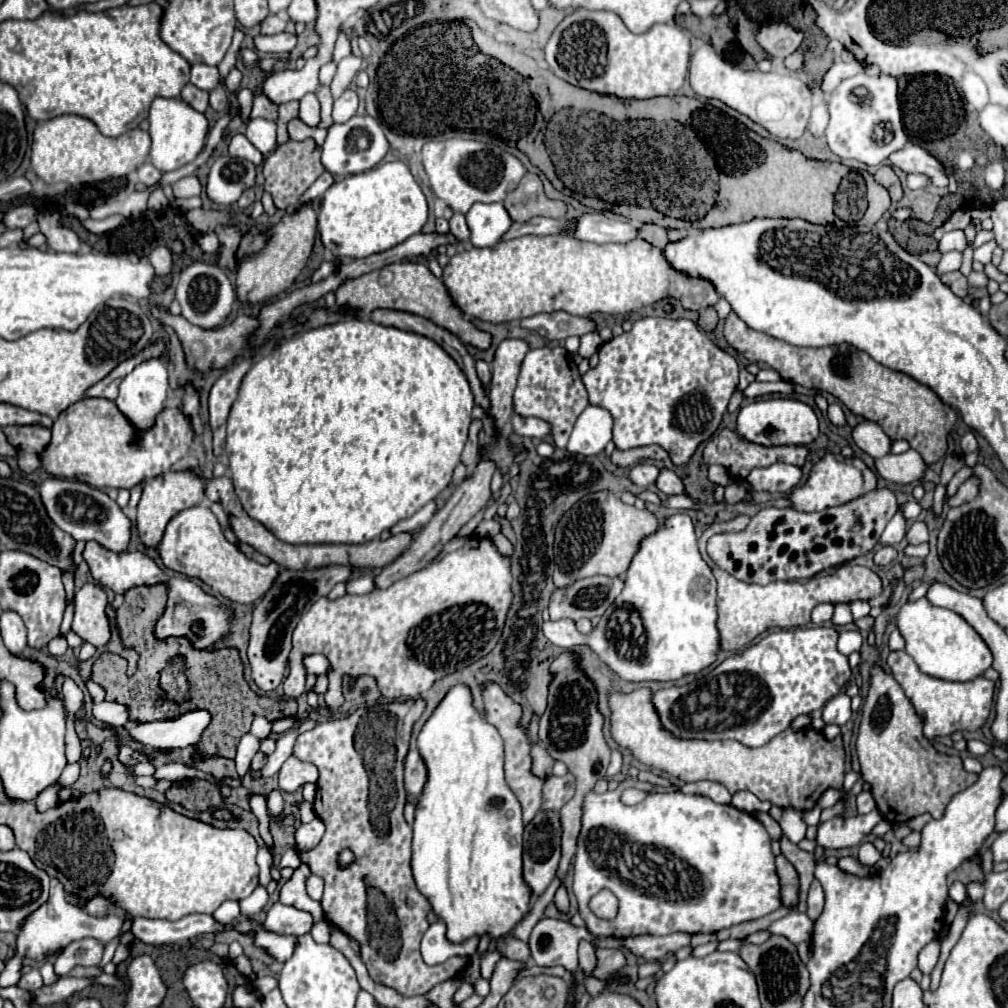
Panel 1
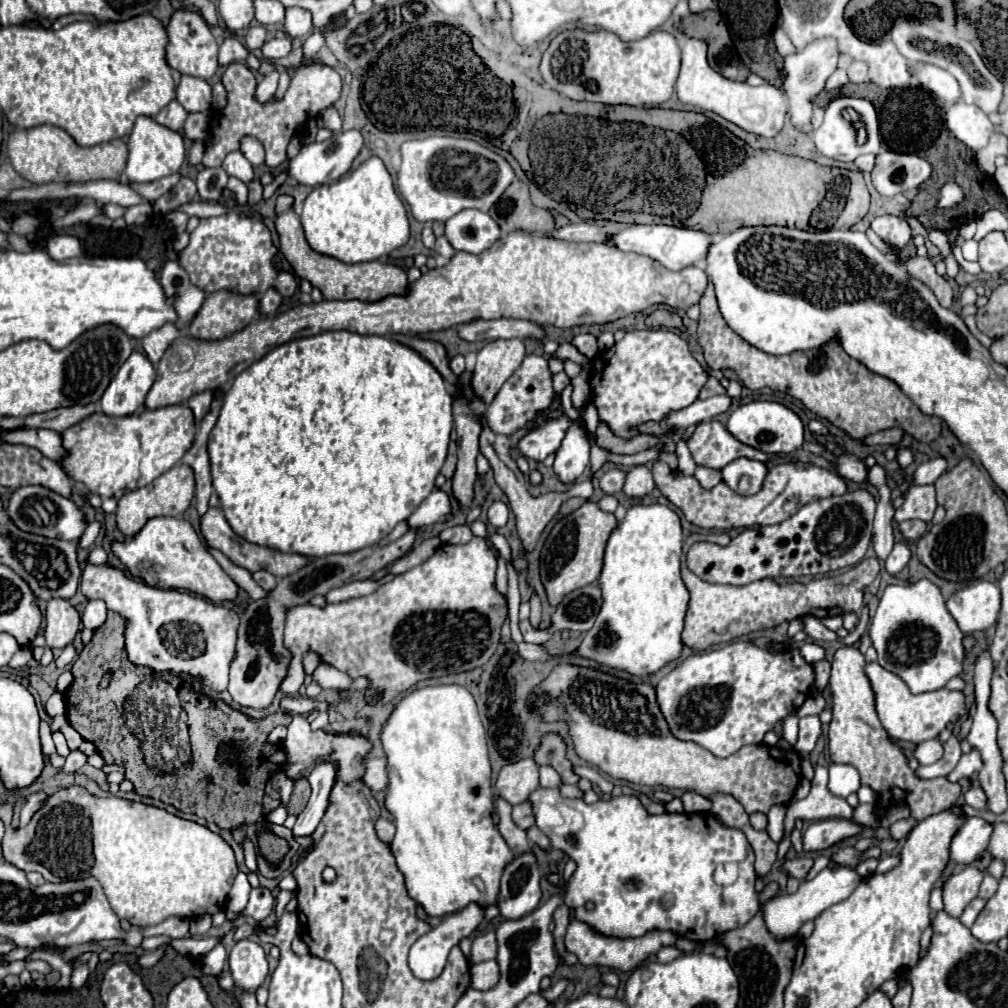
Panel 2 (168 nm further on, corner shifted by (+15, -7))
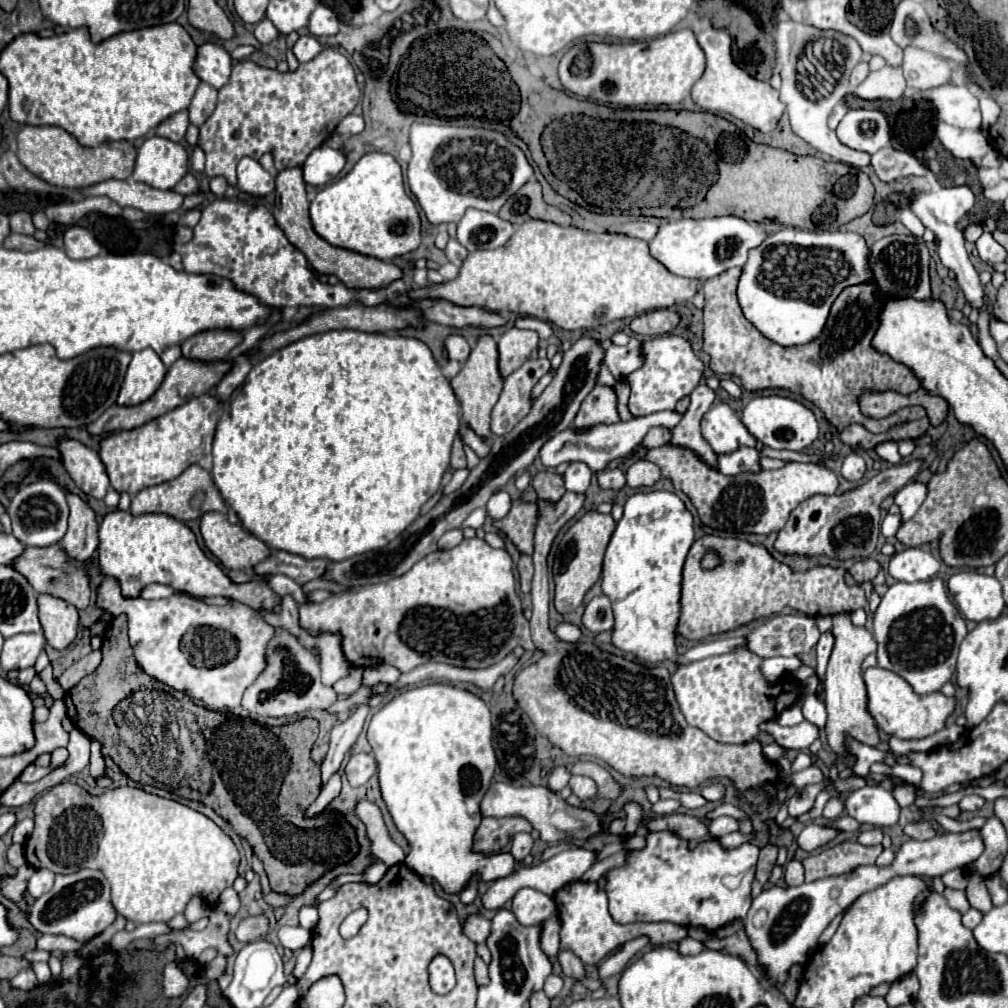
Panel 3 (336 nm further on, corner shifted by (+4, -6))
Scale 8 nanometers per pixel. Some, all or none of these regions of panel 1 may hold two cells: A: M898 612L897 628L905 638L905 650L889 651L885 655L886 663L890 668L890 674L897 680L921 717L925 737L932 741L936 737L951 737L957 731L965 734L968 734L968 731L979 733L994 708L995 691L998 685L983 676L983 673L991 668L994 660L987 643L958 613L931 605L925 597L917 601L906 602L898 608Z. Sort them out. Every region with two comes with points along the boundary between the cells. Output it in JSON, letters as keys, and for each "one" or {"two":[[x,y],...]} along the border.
{"A":{"two":[[903,650],[912,658],[921,671],[938,678],[966,681],[979,675],[982,676]]}}

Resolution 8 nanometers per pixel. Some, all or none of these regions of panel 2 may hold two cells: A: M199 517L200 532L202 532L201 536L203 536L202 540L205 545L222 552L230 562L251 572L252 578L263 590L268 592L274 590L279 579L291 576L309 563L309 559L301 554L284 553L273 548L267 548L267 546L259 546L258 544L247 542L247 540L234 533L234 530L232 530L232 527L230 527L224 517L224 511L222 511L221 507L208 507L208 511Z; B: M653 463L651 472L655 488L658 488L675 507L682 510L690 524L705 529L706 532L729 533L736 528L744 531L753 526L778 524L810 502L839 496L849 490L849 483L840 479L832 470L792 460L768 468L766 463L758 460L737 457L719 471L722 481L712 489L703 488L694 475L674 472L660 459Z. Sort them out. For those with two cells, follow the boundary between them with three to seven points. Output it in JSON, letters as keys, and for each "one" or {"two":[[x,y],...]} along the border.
{"A":{"two":[[252,573],[258,569],[265,569],[277,580]]},"B":{"two":[[768,468],[759,490],[750,495],[742,495],[722,481]]}}

